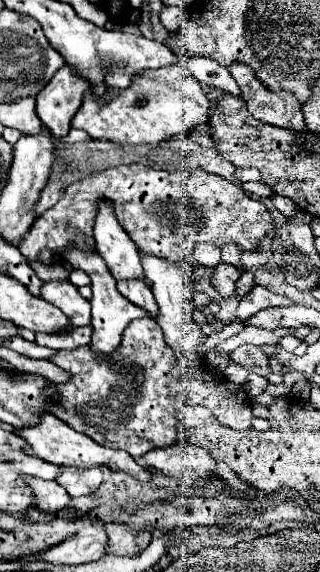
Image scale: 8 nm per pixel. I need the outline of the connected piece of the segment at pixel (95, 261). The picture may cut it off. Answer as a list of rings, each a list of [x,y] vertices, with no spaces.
[[[96,248],[92,250],[64,250],[62,254],[74,268],[80,268],[84,270],[92,284],[92,298],[90,298],[90,304],[92,304],[92,350],[96,350],[98,354],[102,356],[108,356],[112,354],[118,346],[120,346],[120,336],[124,332],[124,328],[128,326],[130,320],[134,318],[148,318],[150,314],[144,314],[144,310],[140,310],[140,306],[134,306],[132,302],[128,302],[118,290],[116,290],[116,280],[112,278],[112,274],[108,274],[108,266],[104,266],[104,260],[96,254]]]

